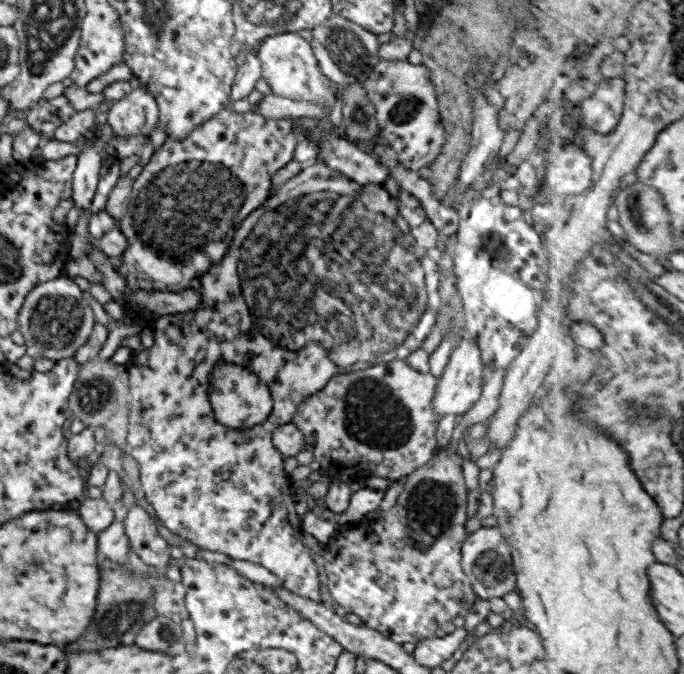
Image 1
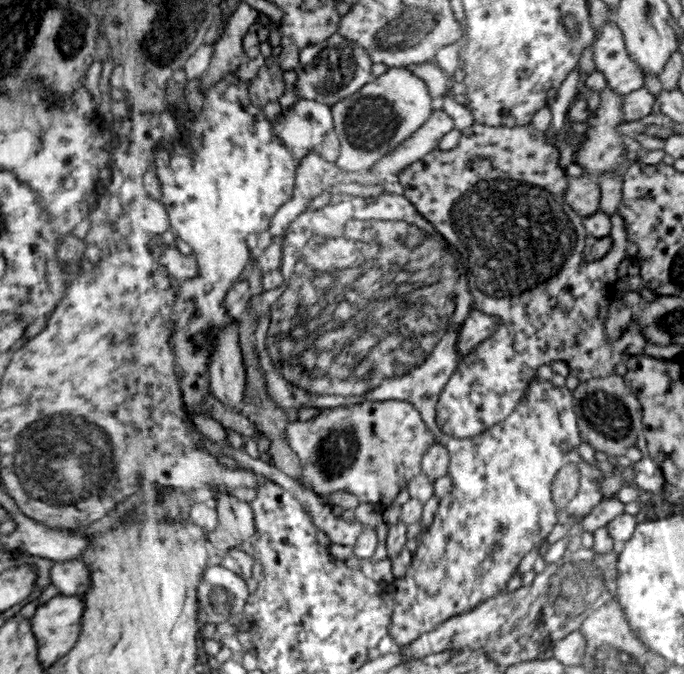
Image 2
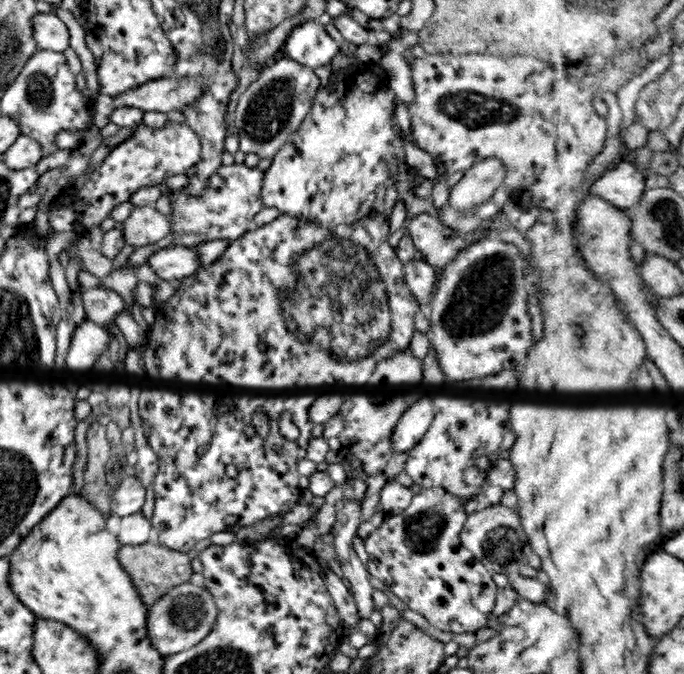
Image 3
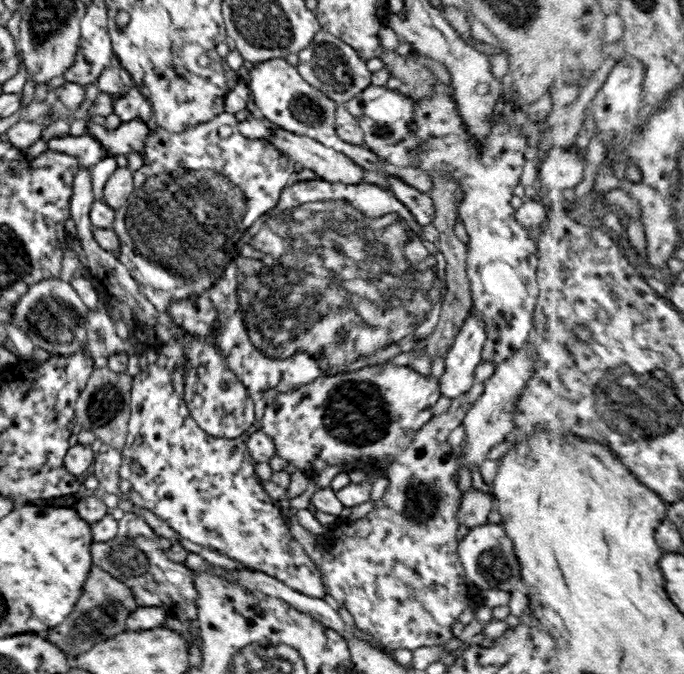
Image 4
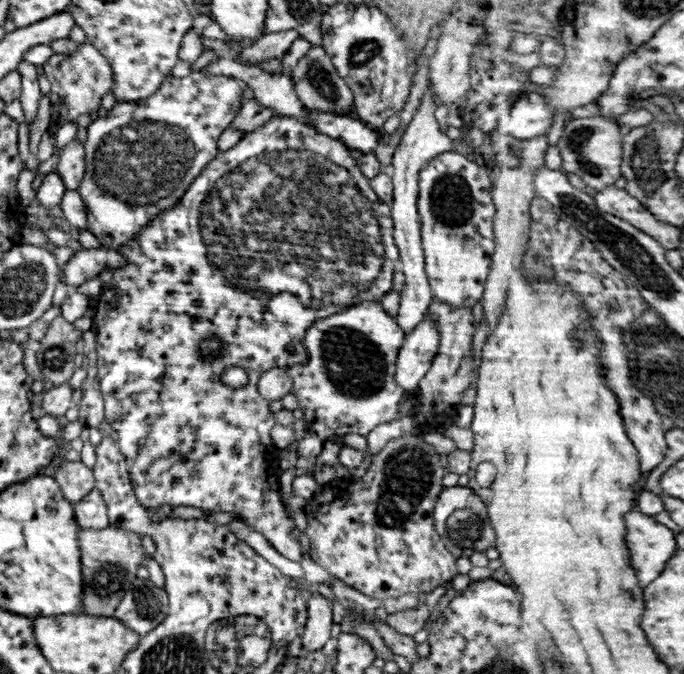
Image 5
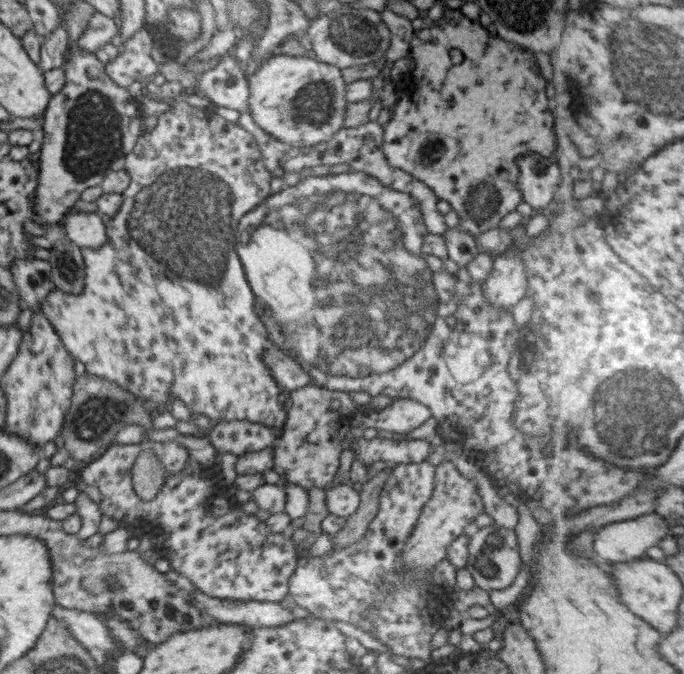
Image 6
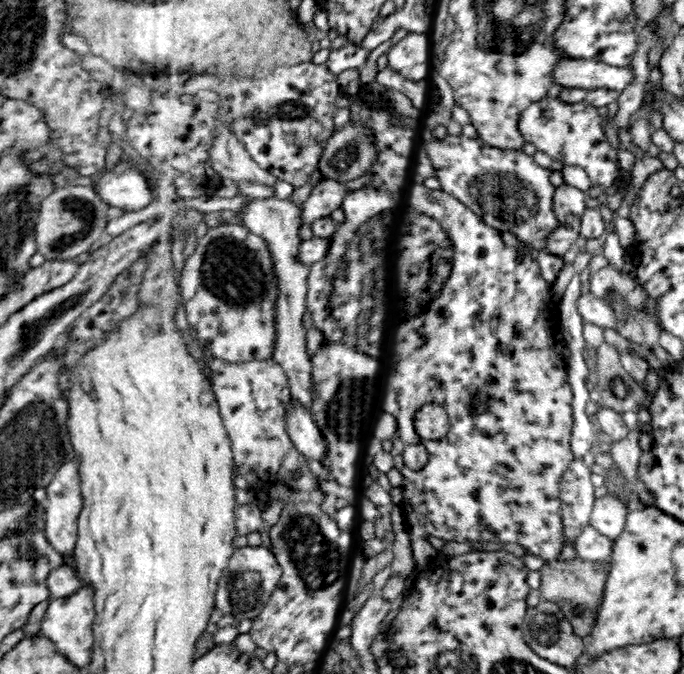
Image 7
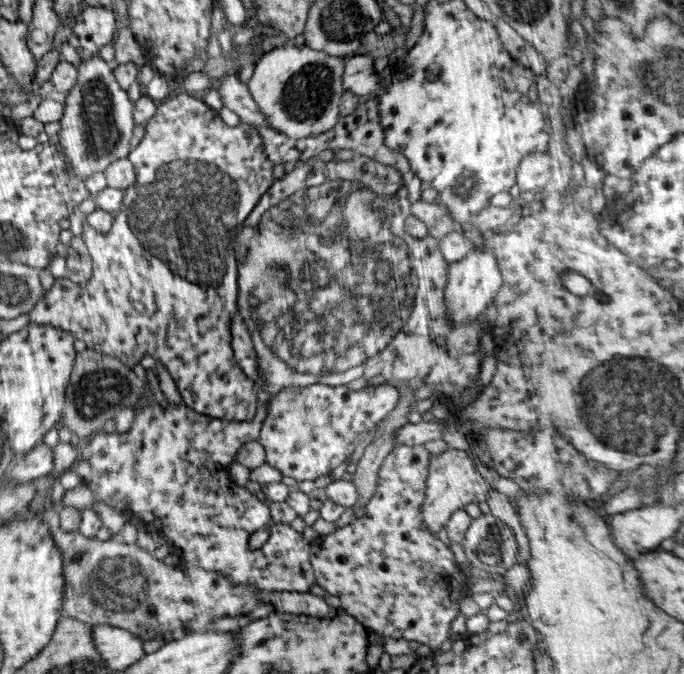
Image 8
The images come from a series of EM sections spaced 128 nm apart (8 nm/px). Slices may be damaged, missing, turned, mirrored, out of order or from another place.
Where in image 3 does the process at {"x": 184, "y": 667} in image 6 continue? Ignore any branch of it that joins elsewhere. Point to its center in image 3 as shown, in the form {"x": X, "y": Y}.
{"x": 67, "y": 661}

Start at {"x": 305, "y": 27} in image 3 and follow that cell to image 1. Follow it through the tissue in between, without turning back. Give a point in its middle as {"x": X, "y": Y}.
{"x": 287, "y": 64}

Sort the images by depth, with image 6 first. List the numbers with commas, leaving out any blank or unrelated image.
6, 8, 2, 4, 1, 5, 7, 3

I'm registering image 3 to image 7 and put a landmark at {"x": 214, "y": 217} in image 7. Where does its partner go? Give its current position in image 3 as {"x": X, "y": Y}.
{"x": 510, "y": 223}

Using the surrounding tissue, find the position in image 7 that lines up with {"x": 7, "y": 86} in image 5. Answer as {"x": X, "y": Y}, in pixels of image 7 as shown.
{"x": 644, "y": 123}

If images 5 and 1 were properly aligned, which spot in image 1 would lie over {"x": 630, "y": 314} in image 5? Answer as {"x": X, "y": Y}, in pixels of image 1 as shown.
{"x": 680, "y": 386}

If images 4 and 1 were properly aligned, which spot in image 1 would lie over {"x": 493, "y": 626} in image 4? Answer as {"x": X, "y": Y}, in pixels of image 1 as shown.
{"x": 484, "y": 624}

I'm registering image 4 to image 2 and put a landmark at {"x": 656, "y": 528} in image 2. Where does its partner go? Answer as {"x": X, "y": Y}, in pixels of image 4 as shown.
{"x": 49, "y": 513}

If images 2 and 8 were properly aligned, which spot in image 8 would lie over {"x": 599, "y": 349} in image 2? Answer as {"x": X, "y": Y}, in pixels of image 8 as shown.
{"x": 107, "y": 322}

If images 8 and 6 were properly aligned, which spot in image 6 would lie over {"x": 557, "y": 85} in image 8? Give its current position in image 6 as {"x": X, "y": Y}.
{"x": 560, "y": 92}

